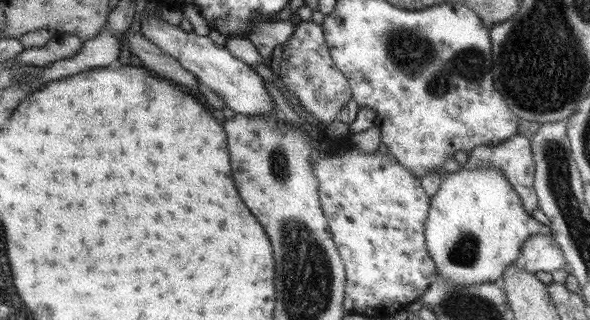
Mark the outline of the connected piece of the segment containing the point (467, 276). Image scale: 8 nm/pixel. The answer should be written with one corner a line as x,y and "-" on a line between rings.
465,169
447,173
439,190
431,198
429,217
426,222
426,243
431,258
437,264
438,278
452,285
497,282
506,273
507,266
515,263
521,255
522,246
536,234
544,234
543,223
535,221
524,208
522,197
515,192
502,169

